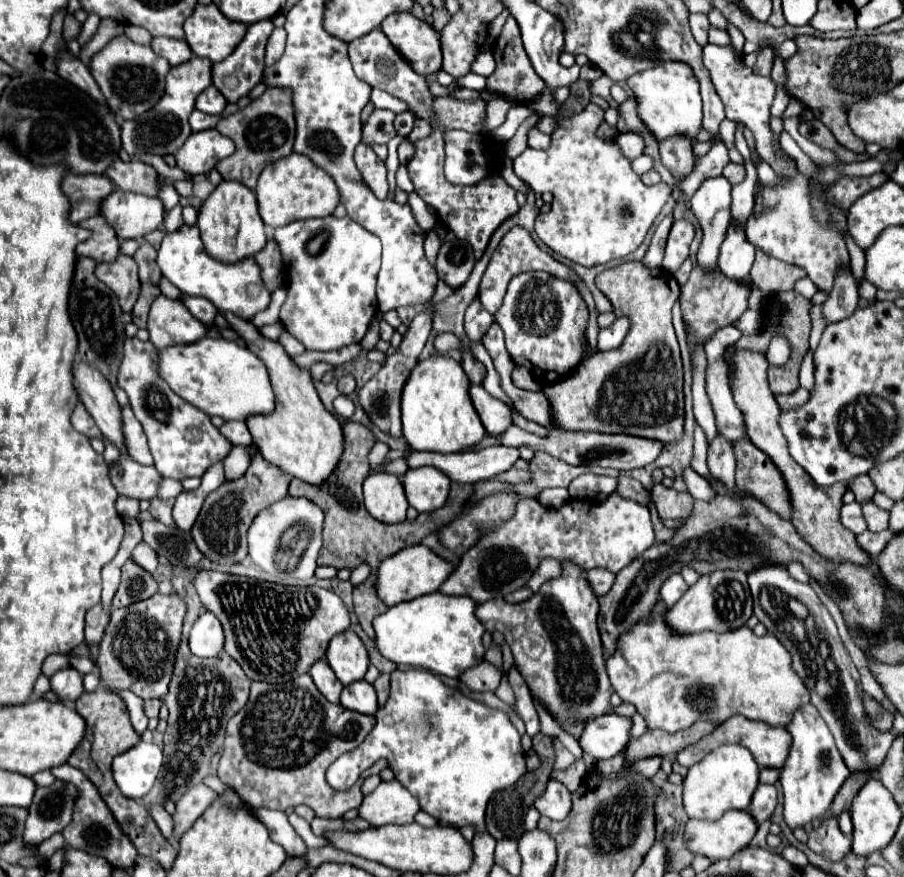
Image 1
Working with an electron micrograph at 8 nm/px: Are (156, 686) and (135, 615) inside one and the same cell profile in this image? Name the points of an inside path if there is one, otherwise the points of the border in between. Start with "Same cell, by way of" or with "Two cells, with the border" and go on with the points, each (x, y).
Same cell, by way of (152, 686)

